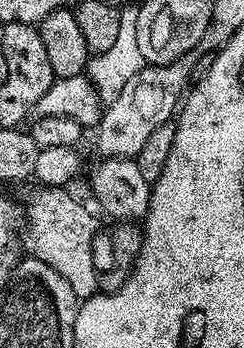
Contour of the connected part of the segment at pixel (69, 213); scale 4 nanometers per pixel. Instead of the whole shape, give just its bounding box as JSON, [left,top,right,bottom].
[26,187,98,302]

